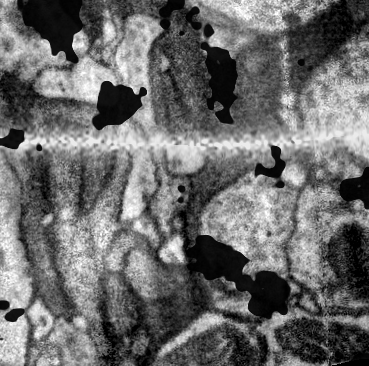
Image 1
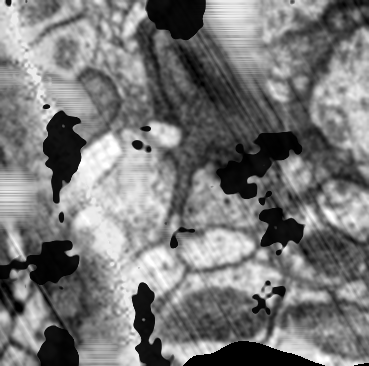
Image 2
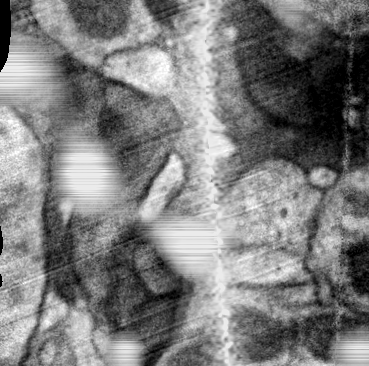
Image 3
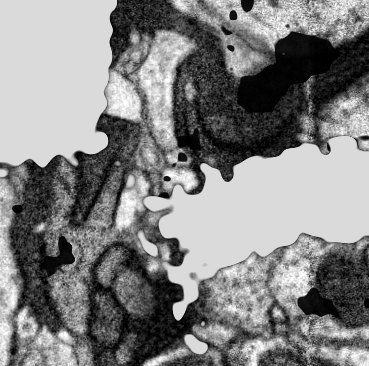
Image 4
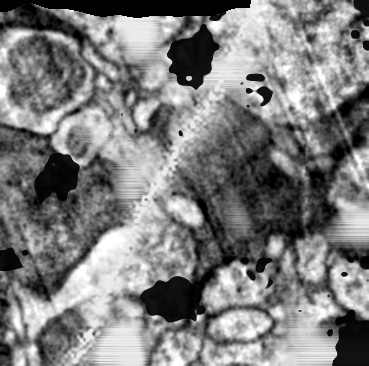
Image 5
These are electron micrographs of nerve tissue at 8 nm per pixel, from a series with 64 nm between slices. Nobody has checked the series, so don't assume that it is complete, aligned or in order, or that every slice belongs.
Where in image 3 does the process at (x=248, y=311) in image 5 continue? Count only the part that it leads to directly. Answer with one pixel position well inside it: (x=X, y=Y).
(x=261, y=267)

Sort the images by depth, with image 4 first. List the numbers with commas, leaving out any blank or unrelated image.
4, 1, 3, 2, 5

